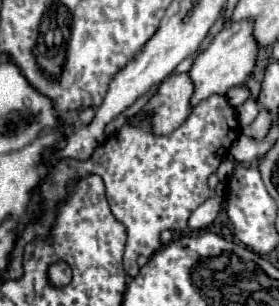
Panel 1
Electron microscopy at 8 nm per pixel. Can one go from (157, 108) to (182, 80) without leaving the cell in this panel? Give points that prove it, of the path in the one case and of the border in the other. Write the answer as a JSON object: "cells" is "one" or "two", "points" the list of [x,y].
{"cells":"one","points":[[172,102]]}

